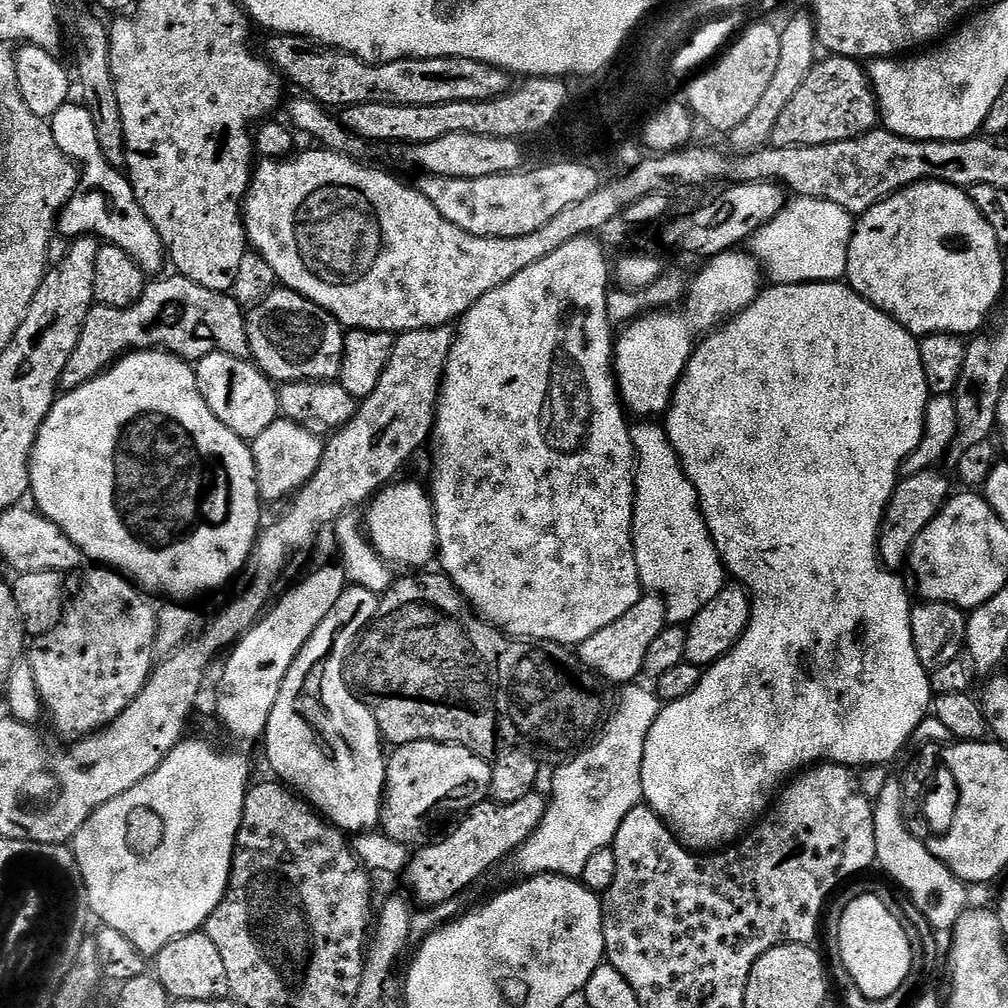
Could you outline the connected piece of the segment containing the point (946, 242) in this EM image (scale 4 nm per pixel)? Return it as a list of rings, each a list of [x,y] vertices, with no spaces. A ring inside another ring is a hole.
[[[921,180],[918,184],[911,184],[910,187],[888,196],[885,200],[879,200],[870,210],[866,210],[855,221],[852,229],[852,241],[848,251],[848,275],[846,283],[853,288],[859,296],[866,298],[878,310],[885,312],[892,320],[897,320],[907,332],[917,338],[923,338],[935,332],[951,332],[953,334],[976,334],[985,327],[984,315],[996,304],[1000,291],[1004,288],[1004,256],[1002,245],[998,238],[994,238],[994,230],[990,230],[990,222],[978,214],[978,206],[969,198],[967,191],[957,188],[954,184],[944,184],[941,180]]]

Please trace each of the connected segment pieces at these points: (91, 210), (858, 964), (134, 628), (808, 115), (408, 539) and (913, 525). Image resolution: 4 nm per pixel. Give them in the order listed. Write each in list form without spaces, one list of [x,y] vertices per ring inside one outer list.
[[[69,102],[63,104],[50,117],[50,123],[58,150],[62,150],[62,154],[77,165],[83,166],[85,164],[85,168],[82,168],[80,172],[80,183],[77,184],[75,192],[69,196],[64,207],[58,213],[59,235],[61,232],[62,235],[68,236],[67,238],[95,236],[103,243],[113,244],[122,250],[126,250],[126,254],[130,254],[130,258],[134,258],[134,262],[145,274],[156,274],[152,272],[158,271],[163,264],[166,264],[166,253],[162,238],[158,238],[158,230],[154,230],[154,226],[150,226],[150,218],[146,218],[142,206],[138,206],[132,183],[128,181],[127,175],[119,167],[116,169],[113,161],[102,154],[102,150],[98,146],[98,134],[94,130],[94,118],[90,118],[90,110],[86,110],[81,104]]]
[[[879,895],[852,896],[848,901],[842,918],[838,921],[836,930],[836,947],[838,958],[844,963],[848,971],[848,980],[864,996],[866,1000],[881,1000],[897,995],[900,987],[908,980],[908,975],[913,975],[912,951],[910,942],[906,939],[906,930],[902,930],[898,918],[890,911],[887,904],[880,901]]]
[[[92,566],[81,578],[76,597],[67,601],[62,615],[45,634],[40,648],[29,650],[26,663],[46,720],[48,716],[62,735],[83,738],[99,732],[144,689],[150,671],[144,655],[156,636],[158,616],[143,598],[141,589],[121,573]]]
[[[833,55],[824,59],[813,66],[810,74],[806,74],[806,82],[802,82],[798,94],[794,94],[786,110],[782,110],[774,126],[771,147],[822,146],[865,136],[877,127],[876,94],[861,61],[850,56]]]
[[[392,482],[372,497],[368,508],[366,539],[378,555],[389,565],[424,564],[438,552],[436,517],[432,514],[429,493],[420,484]]]
[[[940,470],[919,472],[913,476],[904,476],[892,492],[888,508],[884,512],[884,521],[880,524],[878,555],[885,569],[900,570],[908,563],[914,542],[922,530],[944,509],[953,491],[952,484],[940,473]]]

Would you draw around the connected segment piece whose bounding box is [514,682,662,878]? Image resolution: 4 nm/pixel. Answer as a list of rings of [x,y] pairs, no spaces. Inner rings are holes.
[[[640,682],[625,684],[619,692],[620,701],[617,704],[615,701],[614,711],[607,717],[594,742],[565,759],[561,763],[565,764],[553,774],[552,796],[547,797],[548,808],[542,822],[514,853],[514,861],[525,877],[579,878],[590,854],[609,847],[618,834],[622,818],[641,803],[644,794],[642,754],[662,702],[651,687],[643,688]]]

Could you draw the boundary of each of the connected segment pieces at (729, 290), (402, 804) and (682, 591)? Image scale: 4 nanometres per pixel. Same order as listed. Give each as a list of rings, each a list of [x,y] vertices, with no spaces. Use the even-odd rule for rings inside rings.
[[[744,250],[723,252],[711,257],[708,264],[697,274],[686,288],[686,295],[679,306],[669,307],[667,310],[648,310],[627,321],[624,328],[619,329],[614,340],[614,377],[618,396],[623,407],[636,418],[660,418],[668,411],[672,403],[672,393],[676,390],[684,367],[688,365],[688,359],[696,351],[698,341],[705,334],[721,327],[724,321],[731,320],[741,309],[754,300],[762,290],[762,269],[755,256]]]
[[[436,740],[402,744],[393,752],[396,753],[387,757],[384,770],[384,800],[379,827],[396,842],[407,846],[419,845],[425,839],[423,836],[427,834],[428,827],[438,823],[443,816],[452,816],[455,812],[467,813],[469,808],[475,808],[489,799],[488,787],[493,765],[483,756],[476,756],[457,744],[440,744]]]
[[[636,422],[631,425],[632,448],[636,451],[636,501],[632,515],[632,541],[638,562],[640,583],[649,593],[663,599],[666,620],[672,626],[687,625],[726,586],[726,569],[720,560],[712,535],[700,512],[700,499],[684,473],[667,431],[656,422]]]

